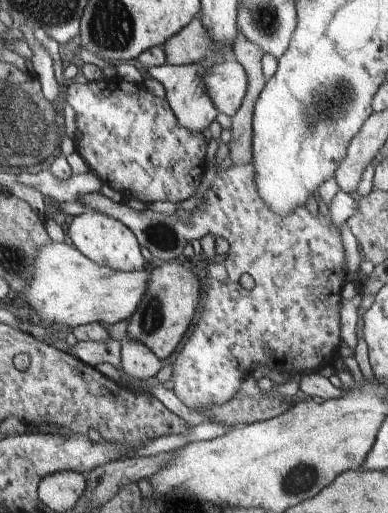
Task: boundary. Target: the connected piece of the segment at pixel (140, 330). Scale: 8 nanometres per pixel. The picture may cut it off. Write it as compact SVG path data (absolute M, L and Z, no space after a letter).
M173 259L153 269L150 275L147 291L137 311L129 319L127 337L142 341L161 359L167 359L175 353L193 323L203 282L199 283L199 277L191 269Z

